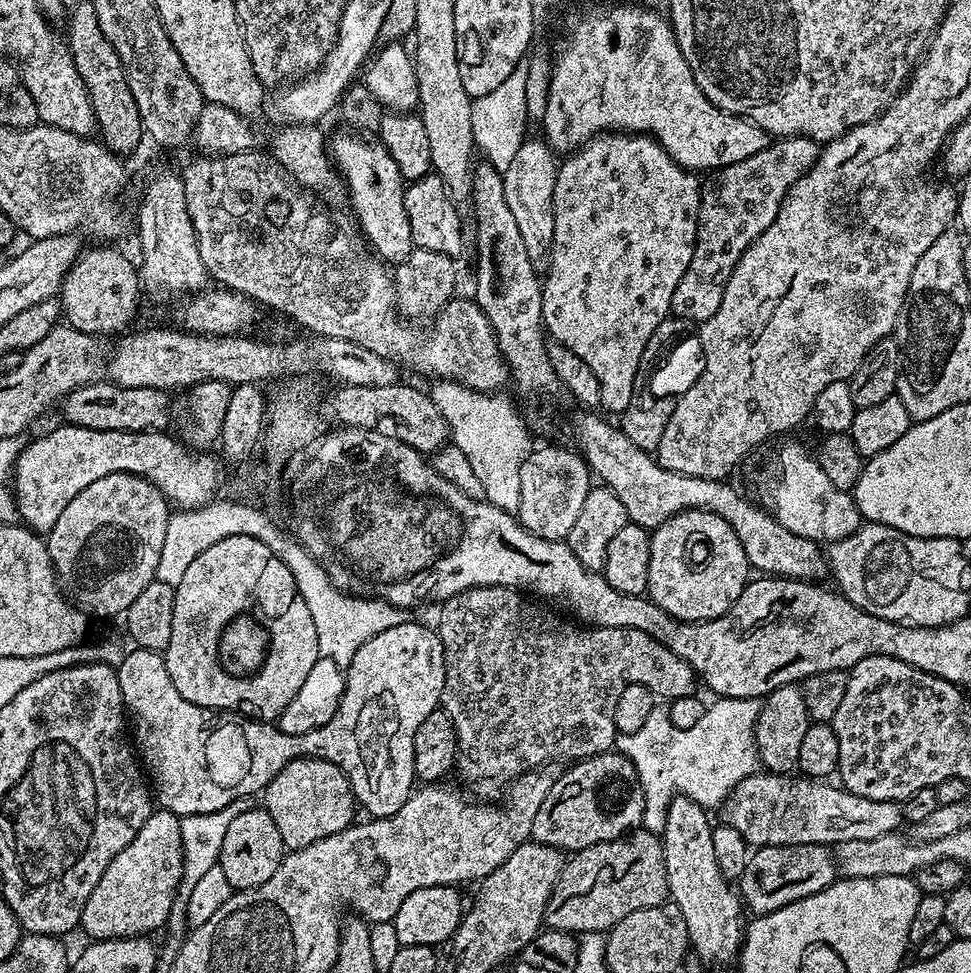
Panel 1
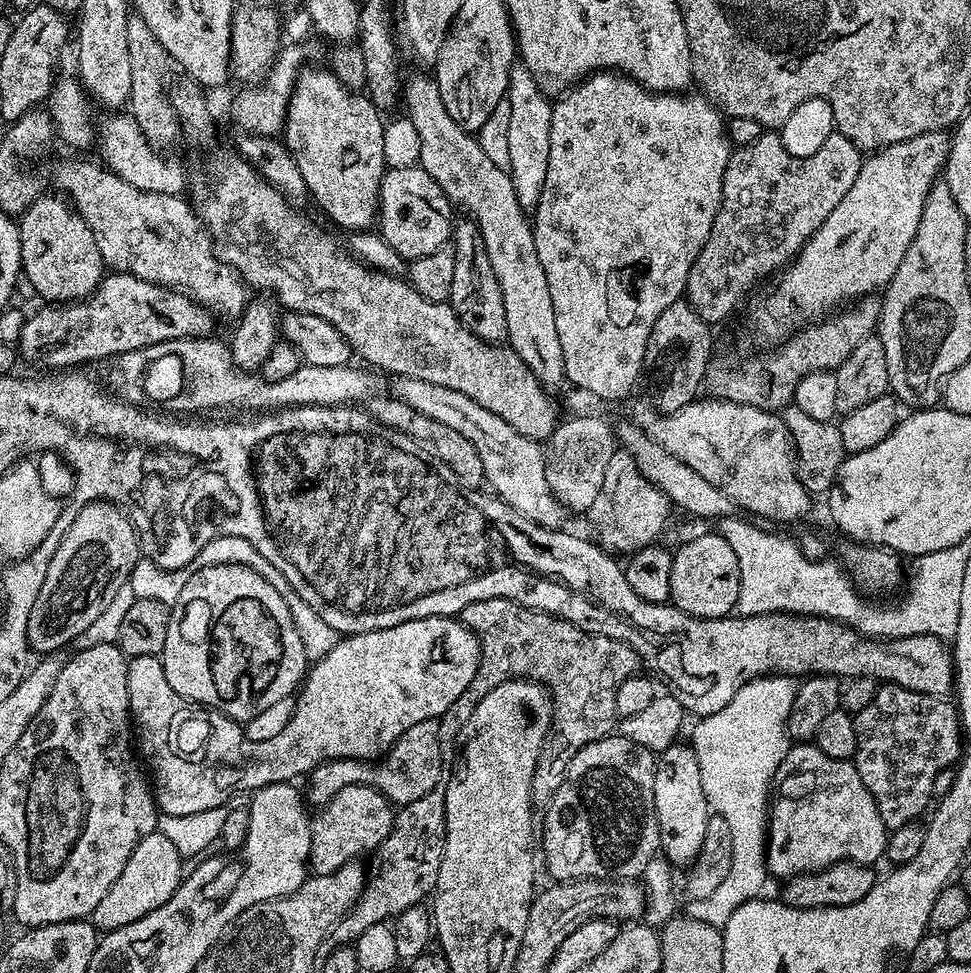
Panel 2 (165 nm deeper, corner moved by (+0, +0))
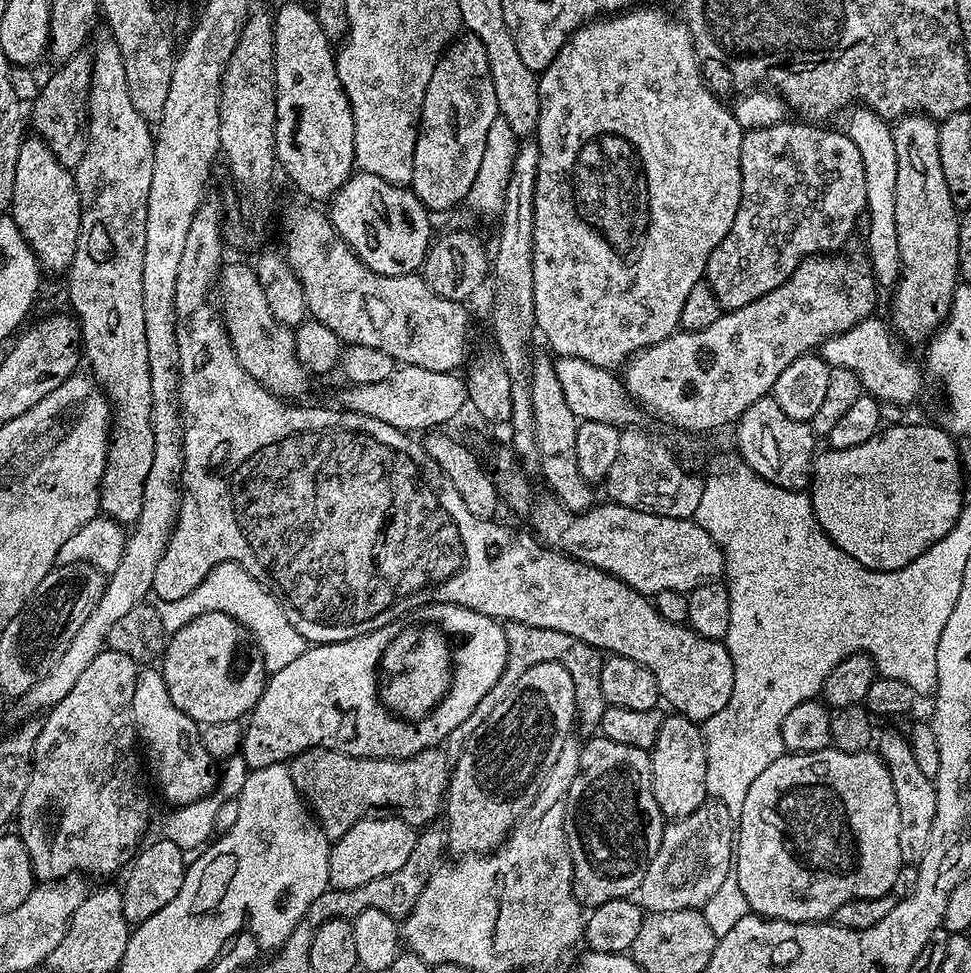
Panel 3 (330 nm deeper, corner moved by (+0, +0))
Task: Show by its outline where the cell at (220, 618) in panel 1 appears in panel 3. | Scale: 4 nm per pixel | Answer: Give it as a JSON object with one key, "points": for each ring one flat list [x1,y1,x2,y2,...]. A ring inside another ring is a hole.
{"points":[[204,612,181,624,184,625,173,636,171,633,162,657,166,690,174,706,178,706,182,714,201,726,247,717,258,702,266,683,264,658,260,655,260,647,256,645,252,633,235,616,228,616,224,612]]}

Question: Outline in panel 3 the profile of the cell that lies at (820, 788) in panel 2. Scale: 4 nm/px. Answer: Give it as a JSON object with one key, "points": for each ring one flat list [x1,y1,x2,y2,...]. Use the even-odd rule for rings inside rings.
{"points":[[829,746,817,752,788,752,770,762,770,766,766,766,766,770,762,770,762,774,754,778,754,783,746,793,746,802,742,802,734,845,734,879,742,886,749,909,755,915,765,916,768,920,785,920,799,924,831,921,842,902,889,895,902,864,902,850,898,850,898,798,894,798,894,782,890,770,886,770,875,751,843,752]]}

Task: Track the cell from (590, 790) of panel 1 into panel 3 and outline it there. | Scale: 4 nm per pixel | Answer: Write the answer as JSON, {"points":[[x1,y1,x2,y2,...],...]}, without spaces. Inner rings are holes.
{"points":[[596,734,583,741,578,758,578,774,570,785,564,829,572,859,574,898,591,910,611,900,622,900,639,893,640,883,662,842,666,817,654,802,652,757,649,749,622,746,610,738]]}

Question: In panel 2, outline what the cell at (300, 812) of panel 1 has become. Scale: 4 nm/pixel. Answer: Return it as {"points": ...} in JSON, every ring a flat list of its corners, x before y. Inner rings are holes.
{"points":[[365,784,342,786,333,800,317,812,320,813,311,817,312,849,308,863,318,876,334,874,342,866,360,858,363,852,372,852,376,847,379,849,392,833,393,805,377,788]]}

